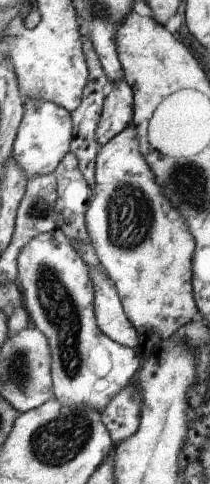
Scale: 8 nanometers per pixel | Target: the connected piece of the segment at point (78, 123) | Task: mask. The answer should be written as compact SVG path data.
M82 29L82 35L85 39L84 51L88 59L89 75L91 77L90 83L85 89L85 99L76 111L71 112L73 129L72 140L70 141L70 152L77 158L78 168L80 169L84 180L90 185L90 187L92 187L95 183L95 162L100 149L100 145L96 140L96 129L98 129L98 123L103 111L103 105L105 97L107 96L107 88L109 87L109 83L106 73L104 73L104 69L100 64L98 55L94 50L92 41L90 41L90 37L88 37L88 35L85 35L85 29Z

